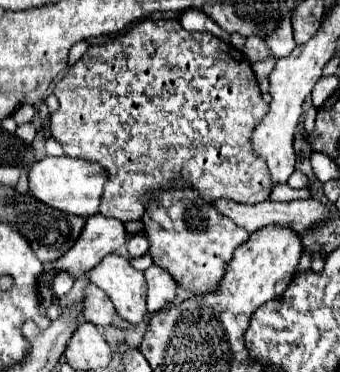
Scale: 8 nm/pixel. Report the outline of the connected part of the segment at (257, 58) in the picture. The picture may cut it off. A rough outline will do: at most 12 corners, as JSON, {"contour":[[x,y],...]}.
{"contour":[[248,37],[242,53],[252,65],[274,57],[266,41]]}

